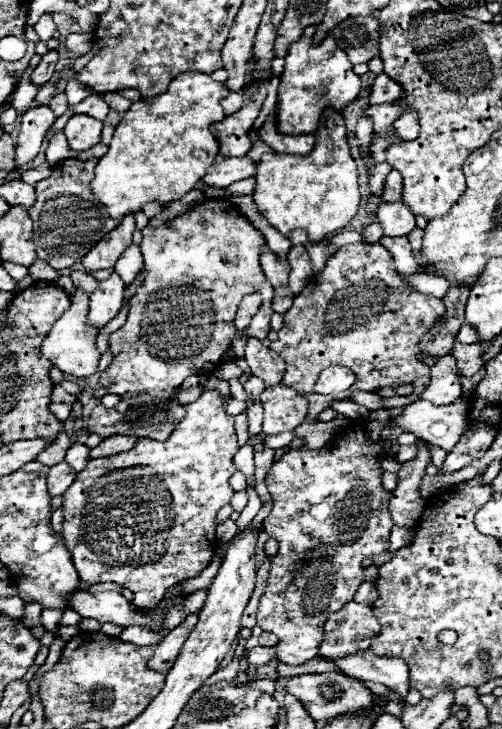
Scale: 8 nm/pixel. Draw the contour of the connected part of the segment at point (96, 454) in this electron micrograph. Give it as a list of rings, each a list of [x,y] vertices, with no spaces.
[[[109,436],[97,448],[91,450],[91,458],[103,458],[103,456],[115,456],[119,452],[127,452],[135,448],[135,440],[137,438],[133,436]]]

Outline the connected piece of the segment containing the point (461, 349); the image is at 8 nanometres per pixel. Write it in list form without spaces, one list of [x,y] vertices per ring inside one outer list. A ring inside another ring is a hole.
[[[455,342],[453,348],[451,348],[451,354],[453,358],[457,360],[457,372],[461,376],[473,376],[481,370],[483,366],[483,358],[481,358],[481,352],[483,352],[483,344],[461,344],[461,342]]]

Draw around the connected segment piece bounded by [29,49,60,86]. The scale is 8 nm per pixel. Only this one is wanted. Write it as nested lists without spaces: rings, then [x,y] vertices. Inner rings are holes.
[[[60,49],[48,51],[45,55],[42,56],[41,62],[37,64],[37,68],[33,70],[33,74],[29,76],[31,78],[31,84],[35,86],[41,86],[45,84],[47,80],[51,80],[53,72],[55,72],[55,64],[59,60]]]

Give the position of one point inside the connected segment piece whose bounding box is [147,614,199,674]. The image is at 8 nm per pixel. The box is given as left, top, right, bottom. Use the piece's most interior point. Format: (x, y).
(164, 656)

